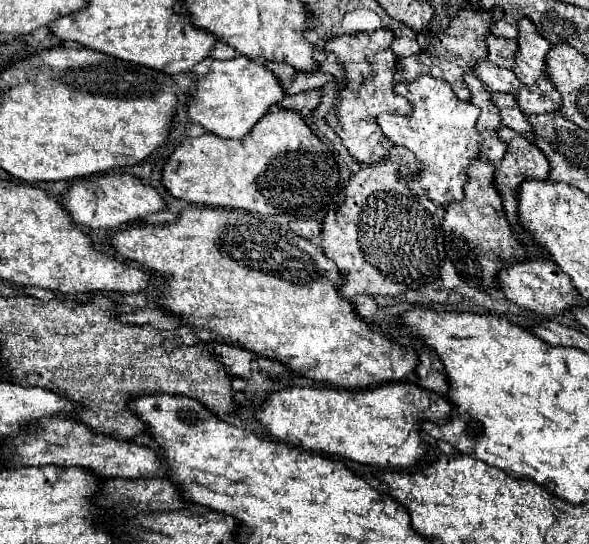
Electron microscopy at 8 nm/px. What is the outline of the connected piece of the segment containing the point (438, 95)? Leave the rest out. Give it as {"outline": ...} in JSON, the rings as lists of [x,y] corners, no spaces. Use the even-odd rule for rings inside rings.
{"outline":[[[421,75],[411,83],[395,85],[395,93],[403,95],[413,111],[409,115],[379,115],[377,125],[383,135],[391,139],[395,145],[403,145],[415,153],[421,161],[421,169],[413,179],[407,181],[409,189],[415,195],[431,199],[435,205],[447,205],[451,201],[463,199],[463,185],[467,183],[467,167],[473,159],[479,157],[481,137],[477,133],[475,121],[479,117],[479,109],[469,101],[461,101],[455,97],[451,87],[445,81],[433,79],[429,75]]]}

